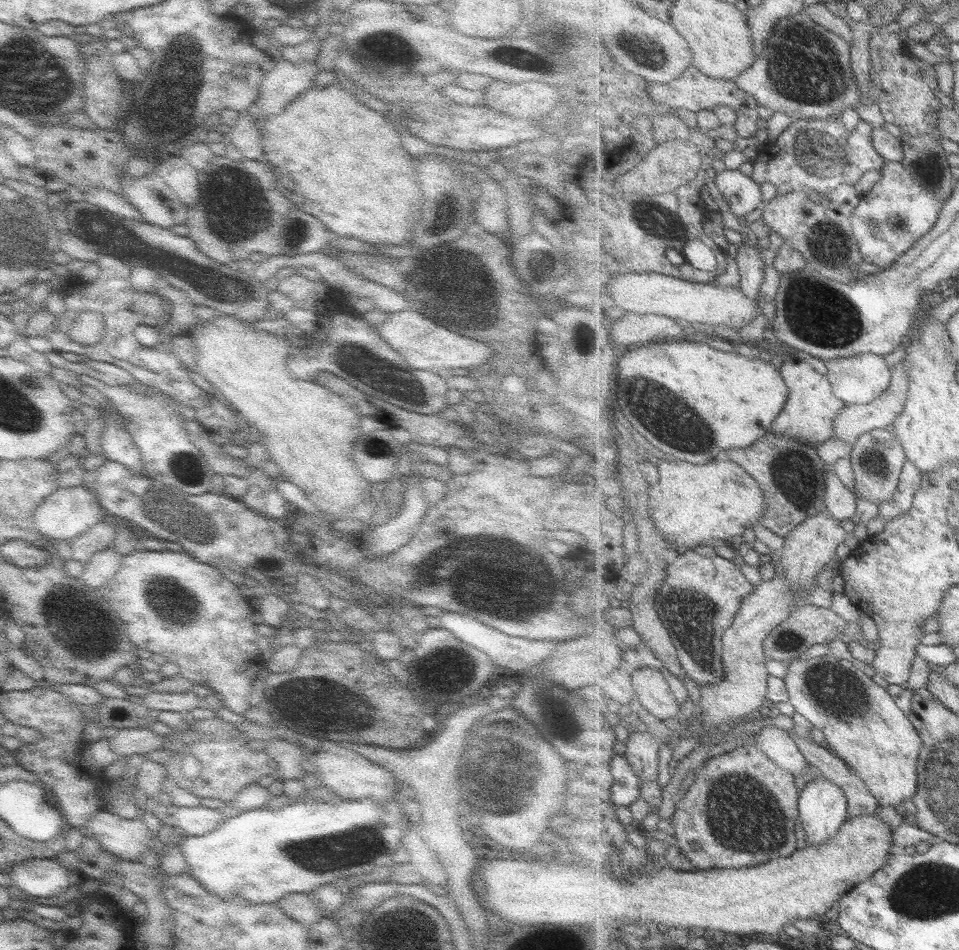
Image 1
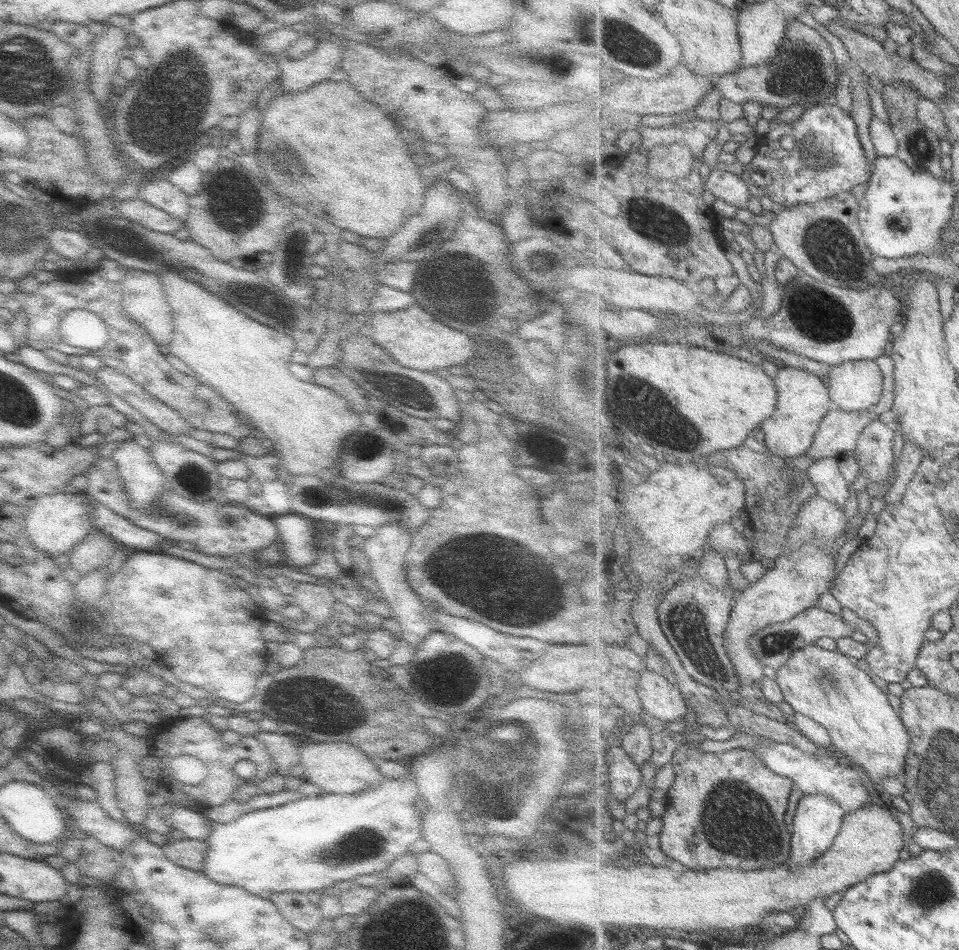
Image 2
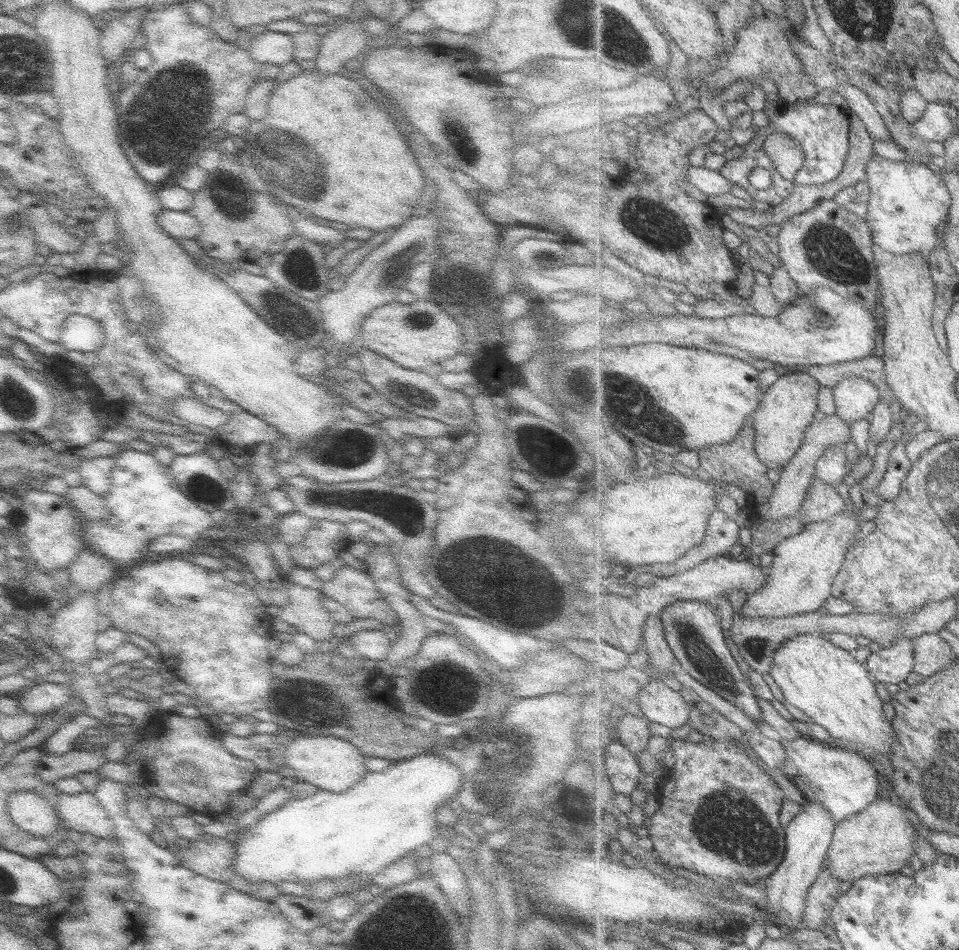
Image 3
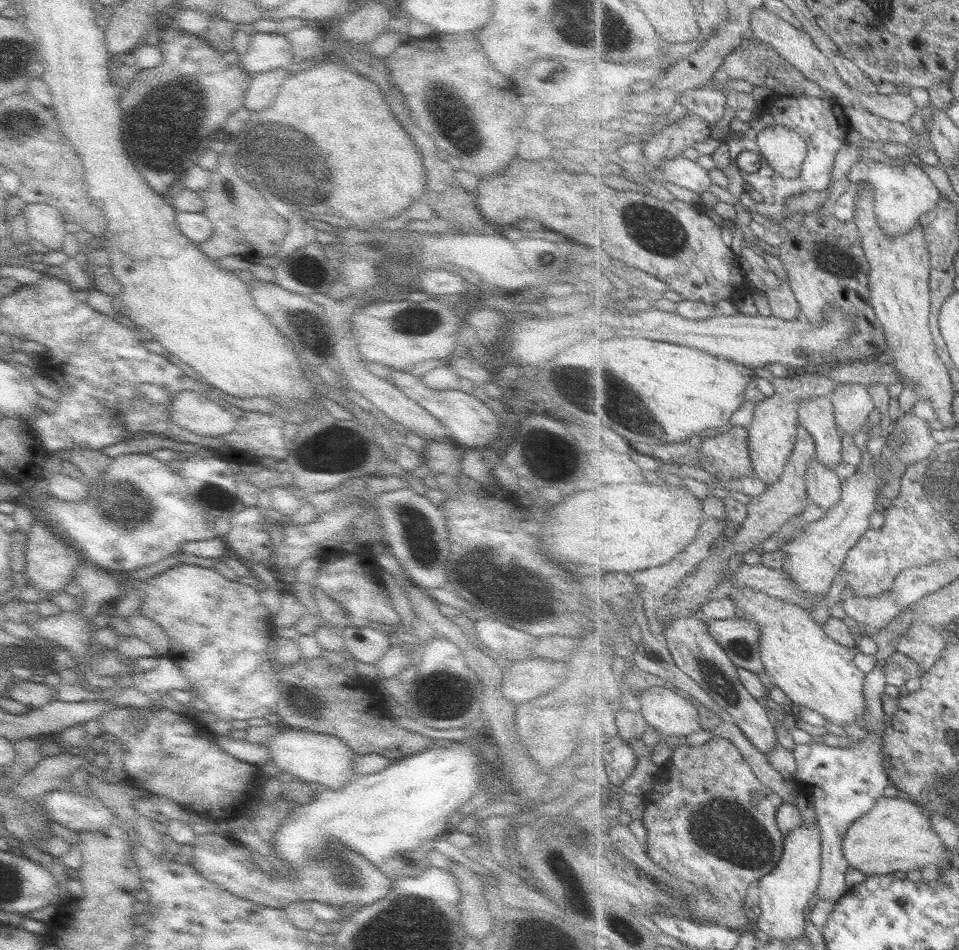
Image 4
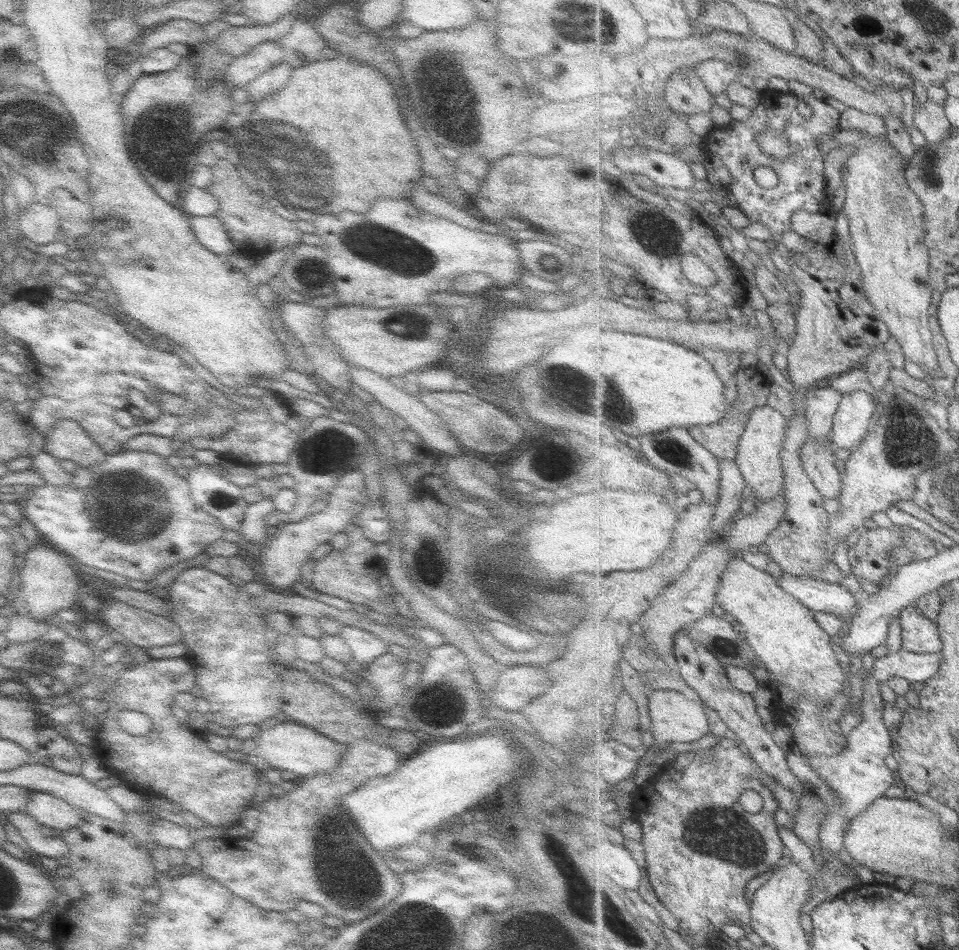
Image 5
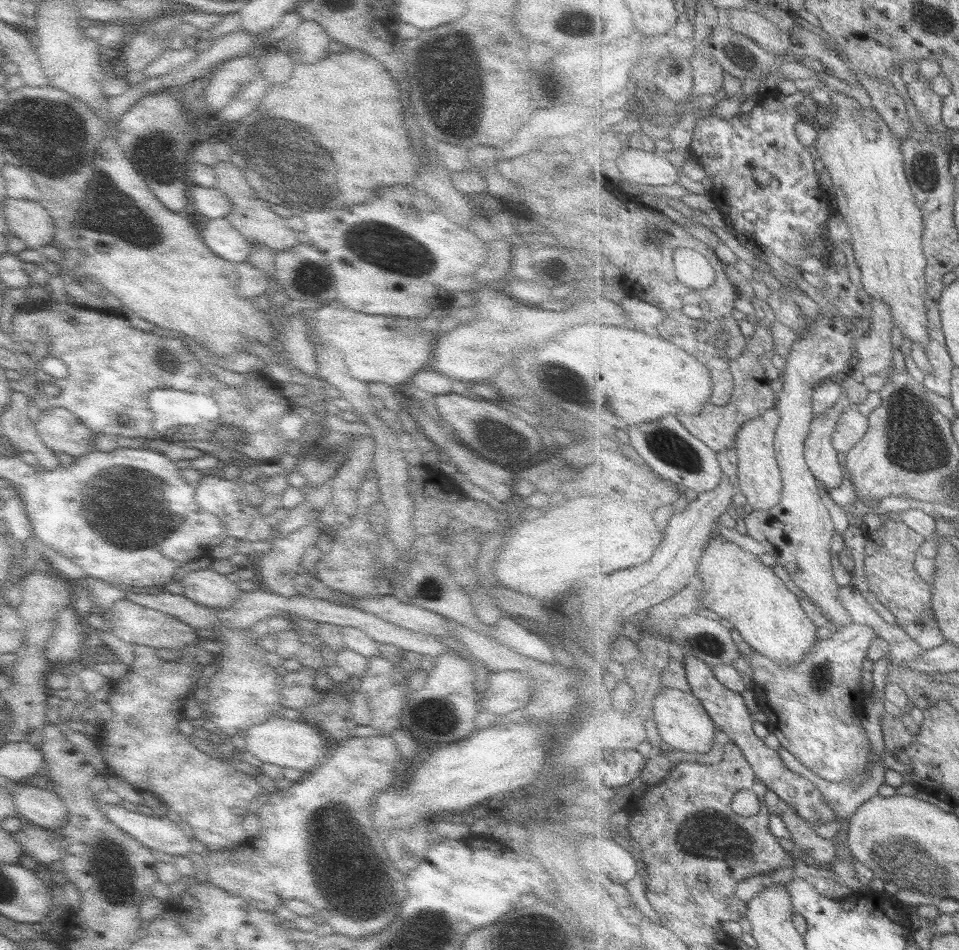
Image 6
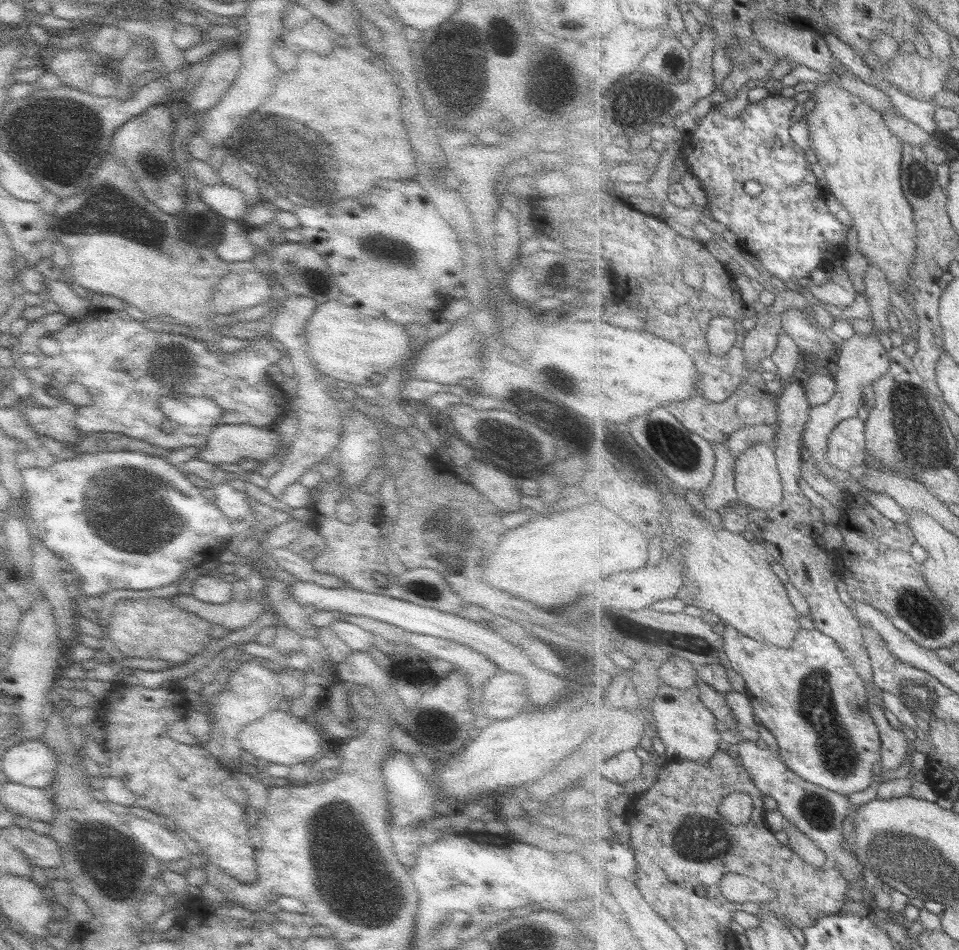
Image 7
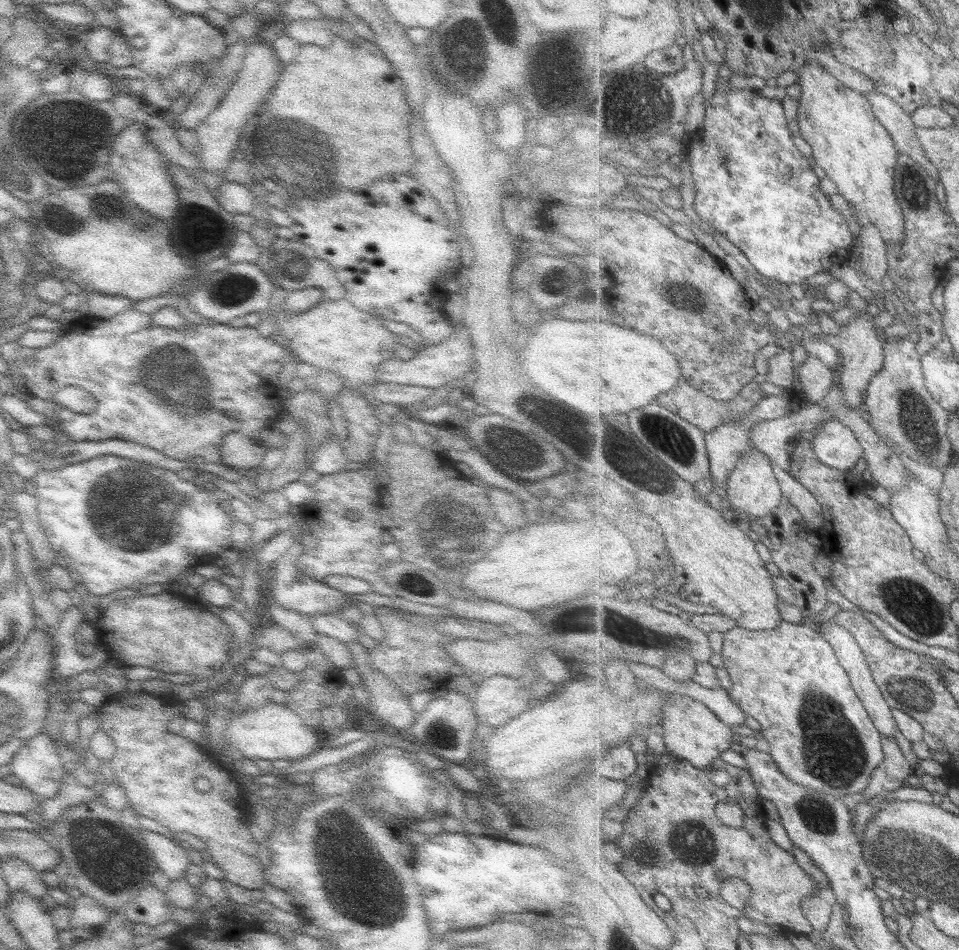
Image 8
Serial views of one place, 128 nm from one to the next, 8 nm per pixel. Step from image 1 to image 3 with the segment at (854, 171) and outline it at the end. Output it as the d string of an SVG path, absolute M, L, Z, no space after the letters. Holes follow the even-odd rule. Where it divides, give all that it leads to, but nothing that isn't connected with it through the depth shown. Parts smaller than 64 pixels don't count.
M791 103L787 106L787 112L781 116L773 116L771 124L763 128L757 128L757 135L750 142L744 145L745 152L736 159L726 161L719 169L720 173L730 180L733 184L745 189L749 196L753 198L753 202L765 202L770 207L782 204L782 201L789 198L794 192L794 188L798 185L823 185L830 183L838 178L846 167L845 156L849 155L849 114L845 114L845 110L841 107L827 104L806 104ZM770 134L786 134L792 138L804 152L803 166L797 171L796 178L787 180L776 169L773 159L766 153L764 149L765 141ZM755 168L765 168L770 170L773 175L773 184L769 190L757 190L755 186L751 186L749 182L749 174Z

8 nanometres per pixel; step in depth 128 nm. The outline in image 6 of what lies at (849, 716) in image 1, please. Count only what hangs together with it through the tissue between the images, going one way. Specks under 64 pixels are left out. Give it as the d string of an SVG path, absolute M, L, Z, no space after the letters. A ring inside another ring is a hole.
M716 534L712 538L698 564L697 577L703 579L706 588L700 598L705 610L731 622L752 649L769 656L775 664L795 666L808 656L814 644L822 642L802 600L773 572L773 566L765 566L757 555L725 537Z

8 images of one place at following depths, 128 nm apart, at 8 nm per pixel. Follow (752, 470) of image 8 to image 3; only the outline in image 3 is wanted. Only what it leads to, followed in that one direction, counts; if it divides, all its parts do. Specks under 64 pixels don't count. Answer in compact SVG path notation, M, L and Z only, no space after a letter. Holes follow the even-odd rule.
M789 373L779 374L778 379L765 390L762 404L751 417L750 425L756 430L756 452L759 460L762 460L769 470L776 470L778 466L783 468L802 447L807 429L818 419L817 396L821 387L822 384L809 373Z

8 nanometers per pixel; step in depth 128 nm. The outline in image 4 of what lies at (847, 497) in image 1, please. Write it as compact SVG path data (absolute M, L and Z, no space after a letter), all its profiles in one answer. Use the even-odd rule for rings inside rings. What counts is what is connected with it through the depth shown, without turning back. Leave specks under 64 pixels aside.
M812 396L802 400L798 413L801 427L814 436L816 460L835 470L843 460L843 440L836 423L831 396Z

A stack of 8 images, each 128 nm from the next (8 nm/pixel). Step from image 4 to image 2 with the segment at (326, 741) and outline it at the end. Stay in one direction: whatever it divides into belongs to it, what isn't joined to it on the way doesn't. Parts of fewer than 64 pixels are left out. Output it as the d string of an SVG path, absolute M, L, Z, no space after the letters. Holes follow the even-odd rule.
M325 742L325 744L300 744L299 761L305 768L303 776L309 778L309 782L319 784L329 794L353 794L373 788L381 780L381 772L371 759L351 744L345 742Z

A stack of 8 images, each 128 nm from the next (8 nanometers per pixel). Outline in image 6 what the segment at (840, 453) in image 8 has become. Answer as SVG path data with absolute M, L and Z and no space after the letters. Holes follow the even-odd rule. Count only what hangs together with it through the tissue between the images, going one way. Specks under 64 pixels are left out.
M853 403L841 413L832 443L845 456L864 437L869 428L868 416L861 414L857 405Z

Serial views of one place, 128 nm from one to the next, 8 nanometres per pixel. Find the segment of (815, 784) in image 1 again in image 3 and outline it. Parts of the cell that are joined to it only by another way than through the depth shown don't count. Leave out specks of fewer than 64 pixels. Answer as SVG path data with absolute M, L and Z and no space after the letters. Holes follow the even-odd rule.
M807 801L802 805L803 810L797 814L786 830L786 855L777 870L766 879L768 884L767 900L769 902L766 909L773 918L773 924L777 925L783 933L801 928L802 920L806 912L806 900L810 892L811 885L818 879L828 858L828 852L835 835L835 820L833 815L823 805L816 802Z

